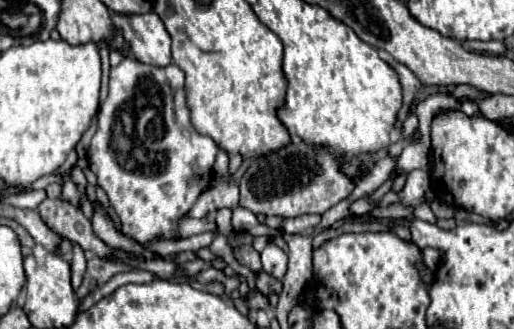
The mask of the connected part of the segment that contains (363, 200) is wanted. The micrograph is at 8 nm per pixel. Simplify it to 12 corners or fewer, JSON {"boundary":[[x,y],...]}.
{"boundary":[[368,195],[350,205],[350,213],[364,215],[376,205],[370,203]]}

